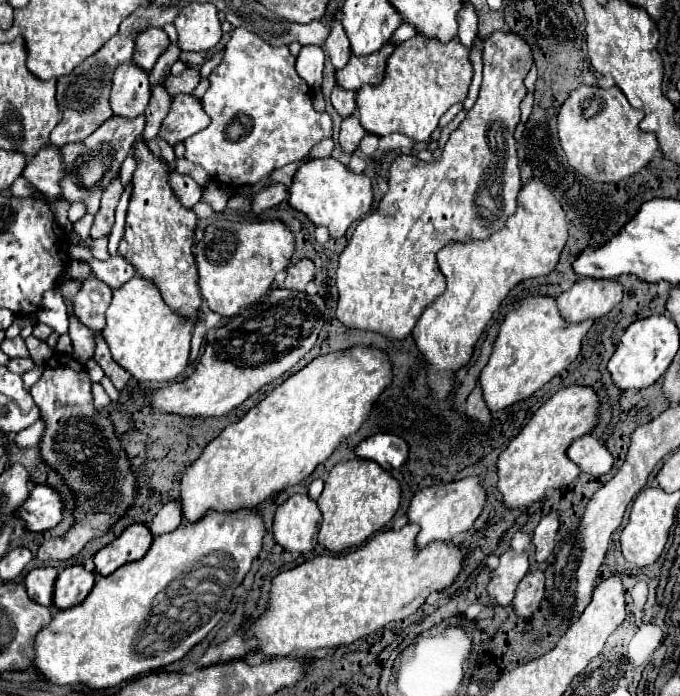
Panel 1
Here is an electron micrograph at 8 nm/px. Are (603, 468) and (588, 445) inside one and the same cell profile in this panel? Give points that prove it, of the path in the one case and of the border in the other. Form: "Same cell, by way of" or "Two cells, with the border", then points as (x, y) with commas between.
Same cell, by way of (596, 454)

